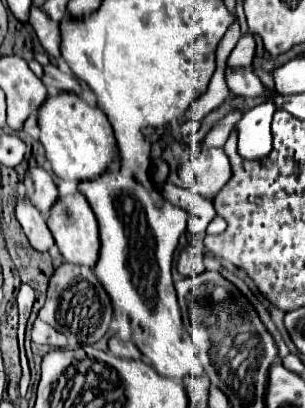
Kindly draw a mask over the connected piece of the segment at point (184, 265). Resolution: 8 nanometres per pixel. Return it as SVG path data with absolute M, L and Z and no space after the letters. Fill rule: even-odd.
M187 245L183 251L181 251L181 257L179 257L179 263L177 263L177 269L183 277L197 277L205 271L205 265L203 265L203 253L193 247L193 245Z

